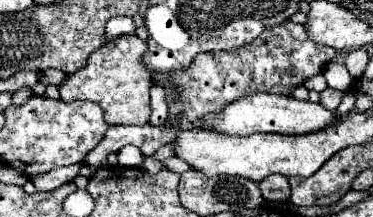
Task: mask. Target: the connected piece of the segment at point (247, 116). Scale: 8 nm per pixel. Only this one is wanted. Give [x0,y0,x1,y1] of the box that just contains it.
[209,94,339,136]

